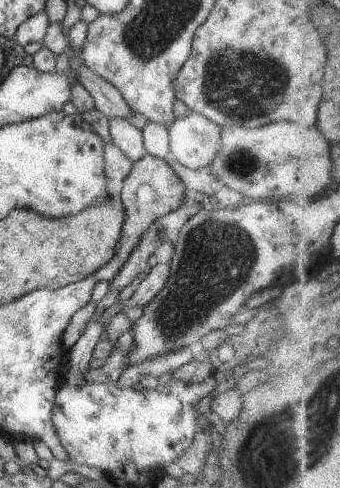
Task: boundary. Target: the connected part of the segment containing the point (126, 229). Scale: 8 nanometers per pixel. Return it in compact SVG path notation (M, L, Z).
M148 153L132 164L130 172L121 183L119 196L124 209L124 220L122 221L119 239L115 244L115 253L106 264L92 273L97 282L99 280L106 280L106 282L112 280L112 277L126 262L132 249L138 244L142 233L150 226L150 223L153 223L160 215L165 215L171 210L177 209L189 194L182 182L176 178L169 162L165 159L150 156Z

